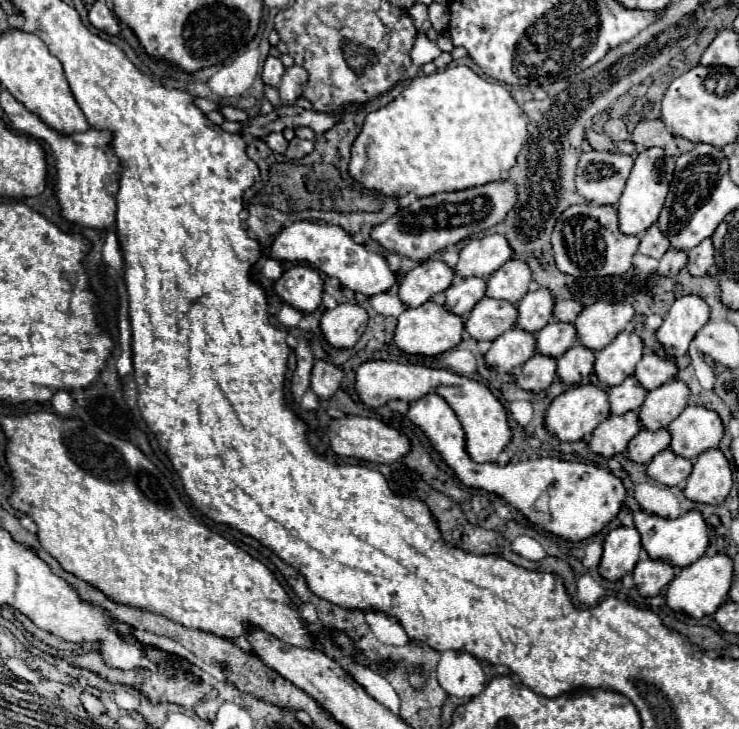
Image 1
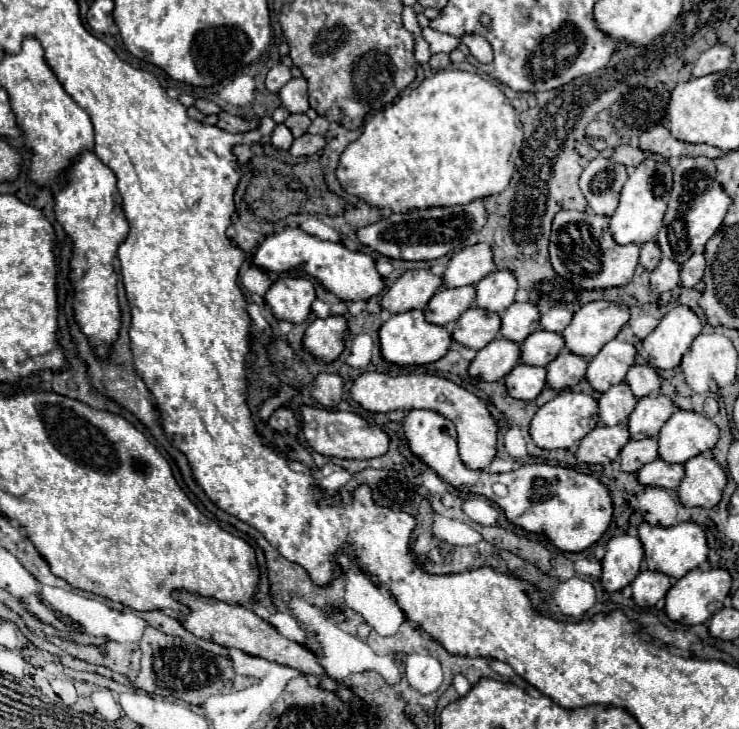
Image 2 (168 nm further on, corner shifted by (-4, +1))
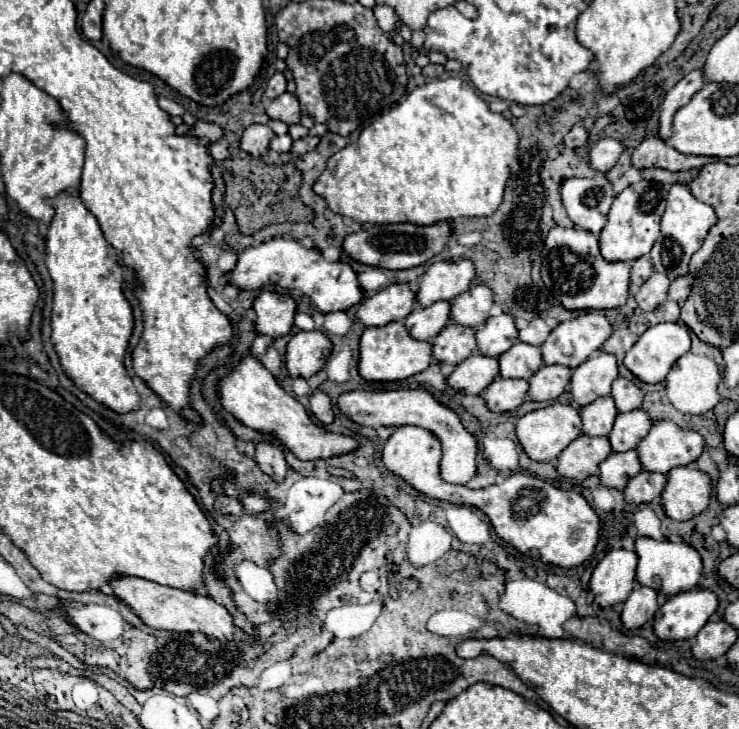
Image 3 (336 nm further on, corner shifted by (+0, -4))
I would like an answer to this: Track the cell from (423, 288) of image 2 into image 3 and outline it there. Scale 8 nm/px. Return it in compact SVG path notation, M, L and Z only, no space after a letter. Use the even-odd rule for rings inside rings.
M389 285L357 307L355 319L365 327L383 327L391 321L403 321L415 305L415 293L409 285Z

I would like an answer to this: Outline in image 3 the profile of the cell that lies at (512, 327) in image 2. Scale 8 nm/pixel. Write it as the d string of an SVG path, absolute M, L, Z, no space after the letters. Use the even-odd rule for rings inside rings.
M501 313L497 317L489 317L477 331L477 351L487 357L499 357L517 341L517 329L511 315Z

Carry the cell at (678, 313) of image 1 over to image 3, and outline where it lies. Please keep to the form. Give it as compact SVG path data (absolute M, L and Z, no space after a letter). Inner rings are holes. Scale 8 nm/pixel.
M659 323L655 327L649 327L639 337L639 341L627 351L623 365L643 383L661 383L669 373L669 369L673 367L673 363L681 355L685 355L689 347L691 347L691 337L689 337L689 329L683 323Z

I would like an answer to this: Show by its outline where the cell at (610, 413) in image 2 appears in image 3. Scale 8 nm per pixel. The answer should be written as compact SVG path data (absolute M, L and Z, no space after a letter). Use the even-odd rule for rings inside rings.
M609 395L599 397L591 405L581 409L581 421L583 421L581 431L583 435L589 437L605 437L609 435L615 417L617 417L617 409L613 399Z

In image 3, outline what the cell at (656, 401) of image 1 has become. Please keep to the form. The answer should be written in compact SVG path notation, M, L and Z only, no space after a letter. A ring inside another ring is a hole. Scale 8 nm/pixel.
M635 409L629 413L621 413L617 415L609 437L611 449L615 453L623 453L629 449L635 449L639 445L639 441L647 435L647 431L651 429L651 419L643 409Z

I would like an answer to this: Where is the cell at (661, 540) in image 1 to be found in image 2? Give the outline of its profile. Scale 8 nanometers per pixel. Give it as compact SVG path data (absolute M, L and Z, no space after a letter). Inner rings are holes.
M643 522L639 526L639 538L645 548L647 568L655 570L655 572L663 572L673 578L683 578L689 570L699 568L707 560L707 554L709 554L705 532L697 522L681 522L681 524L669 526L669 528L651 526L651 524Z

